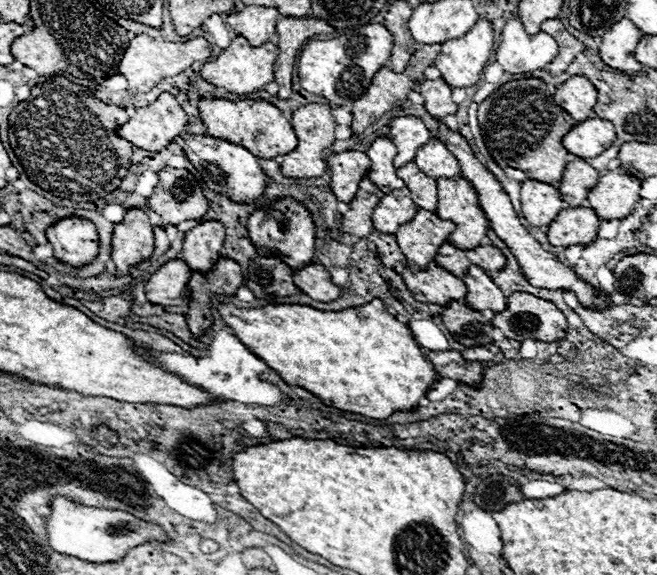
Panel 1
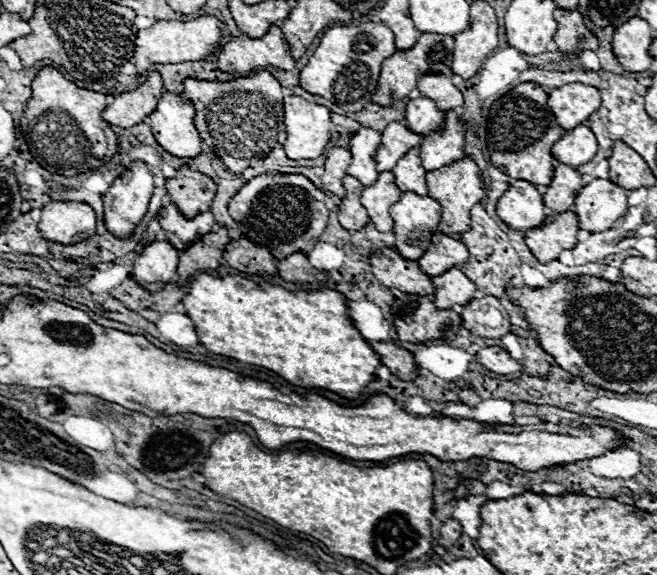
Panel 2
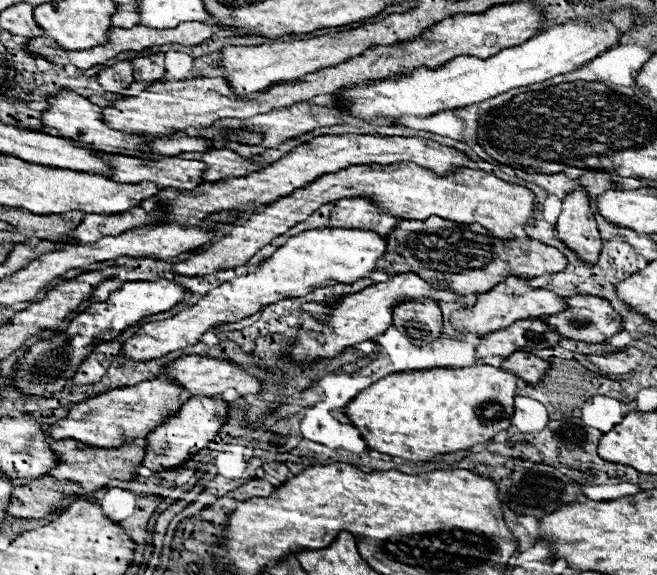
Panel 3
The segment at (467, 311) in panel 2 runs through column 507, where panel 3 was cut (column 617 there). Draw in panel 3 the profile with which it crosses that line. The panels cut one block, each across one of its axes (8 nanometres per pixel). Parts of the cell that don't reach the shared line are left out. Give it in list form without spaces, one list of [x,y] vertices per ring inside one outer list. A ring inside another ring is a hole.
[[[568,296],[568,308],[544,320],[562,336],[588,344],[604,342],[622,332],[620,314],[600,296]]]

